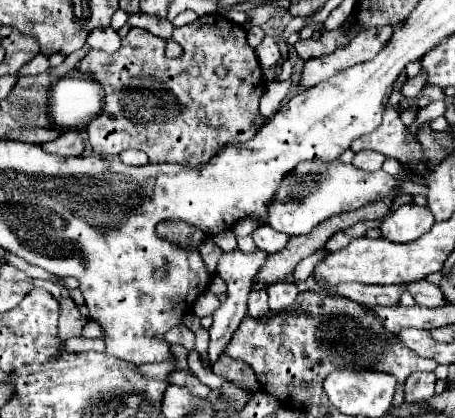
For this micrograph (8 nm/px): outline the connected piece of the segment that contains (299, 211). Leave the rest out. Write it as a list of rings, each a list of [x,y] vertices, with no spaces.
[[[305,161],[293,173],[289,173],[277,191],[277,199],[269,209],[269,225],[285,235],[305,235],[321,221],[363,207],[369,201],[383,199],[395,191],[395,179],[385,171],[367,173],[353,165],[337,161]]]

